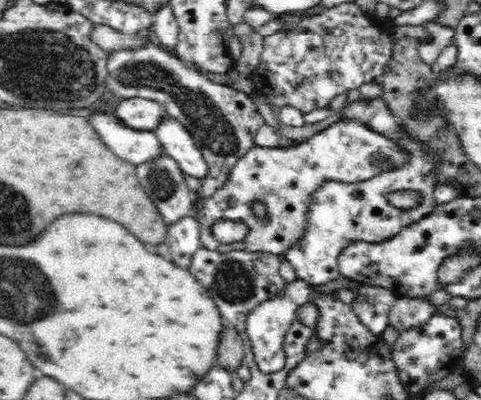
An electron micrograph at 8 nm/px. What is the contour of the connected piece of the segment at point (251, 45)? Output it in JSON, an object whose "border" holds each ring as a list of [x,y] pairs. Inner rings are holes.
{"border":[[[244,20],[234,26],[234,34],[242,44],[242,53],[233,66],[241,75],[253,77],[261,62],[264,36]]]}

